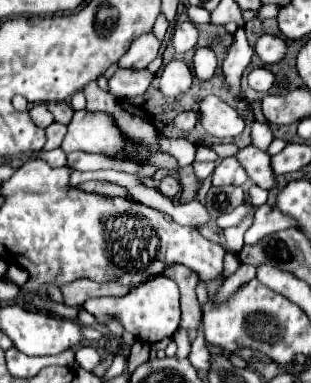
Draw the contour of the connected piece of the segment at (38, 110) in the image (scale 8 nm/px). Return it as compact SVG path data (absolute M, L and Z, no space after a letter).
M43 103L33 105L33 107L29 109L29 115L31 115L31 119L33 119L33 123L35 123L37 127L43 127L43 129L45 129L47 125L53 123L53 115L49 113L47 105L43 105Z

